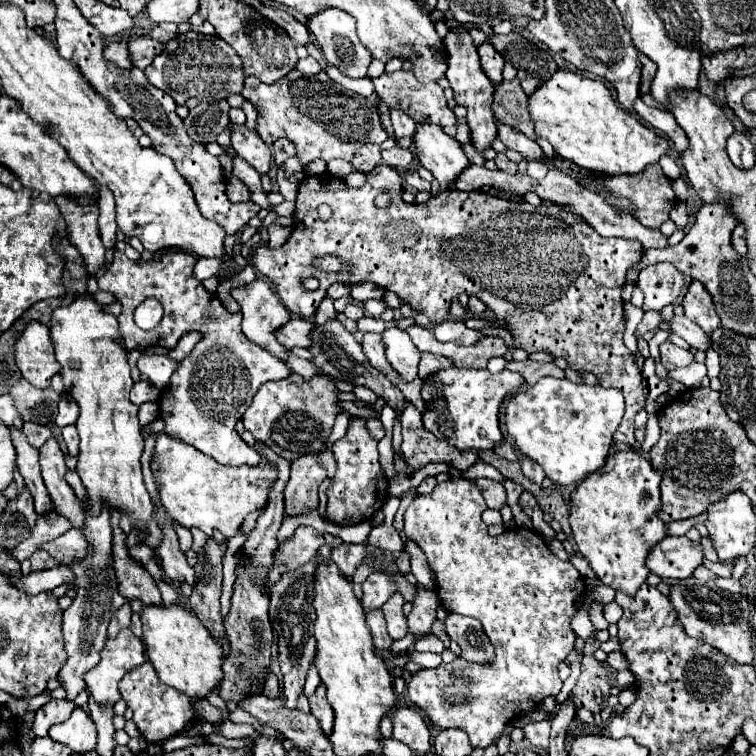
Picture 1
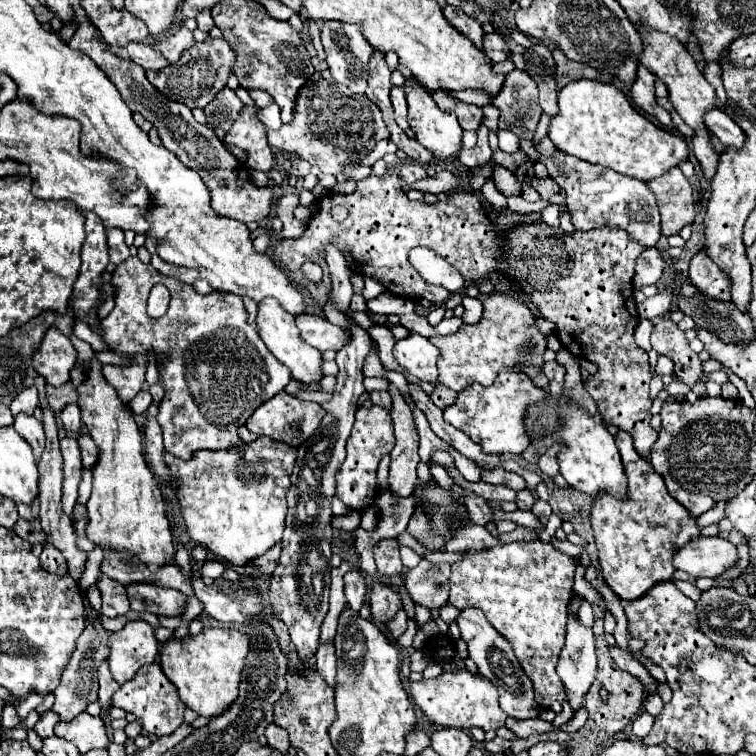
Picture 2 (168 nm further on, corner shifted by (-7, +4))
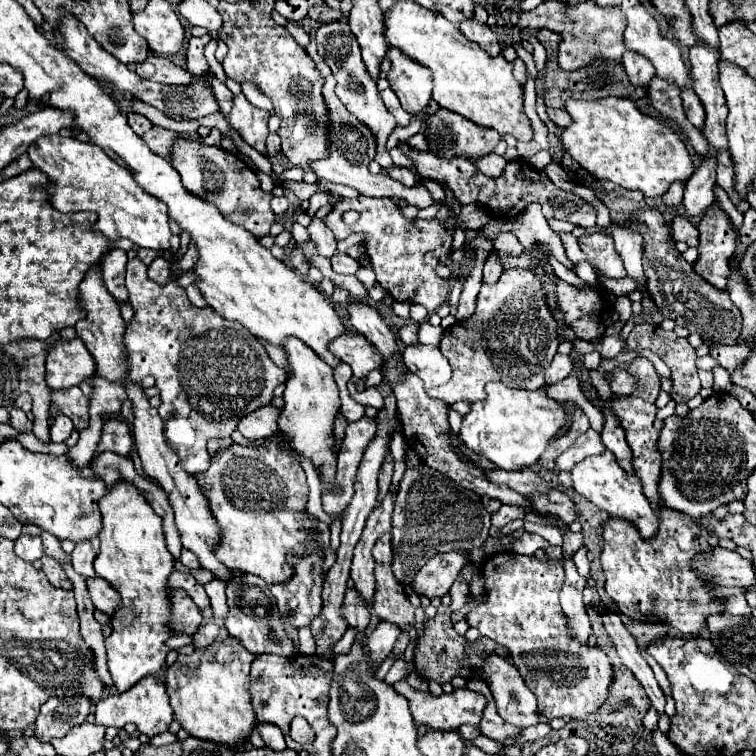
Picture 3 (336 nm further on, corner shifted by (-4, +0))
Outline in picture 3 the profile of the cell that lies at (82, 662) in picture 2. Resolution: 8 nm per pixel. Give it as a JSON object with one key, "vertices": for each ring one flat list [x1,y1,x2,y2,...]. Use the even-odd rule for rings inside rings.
{"vertices":[[50,698,36,718,34,736,42,742,52,738,62,738,72,726,84,722,92,712,92,702,88,698]]}

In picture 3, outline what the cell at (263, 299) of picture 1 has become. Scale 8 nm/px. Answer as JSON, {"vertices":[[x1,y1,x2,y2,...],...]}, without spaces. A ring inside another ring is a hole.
{"vertices":[[288,340,286,354,292,368,292,378,286,382,284,390,284,408,278,418,278,428,290,442,290,448,308,458,318,472,322,492,336,492,340,486,336,484,336,436,334,436,334,420,340,410,340,398,338,398,338,386,334,382,334,374,330,366,324,366,308,346,300,340]]}

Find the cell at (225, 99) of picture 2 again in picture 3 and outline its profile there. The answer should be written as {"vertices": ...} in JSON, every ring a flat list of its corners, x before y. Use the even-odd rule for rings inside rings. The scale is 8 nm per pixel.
{"vertices":[[210,78,208,84,210,84,210,88,212,88,212,92,214,92,214,96,216,96,218,104,220,104,220,112,224,116,228,116,228,112,232,110,232,98,234,98,234,94,218,78]]}

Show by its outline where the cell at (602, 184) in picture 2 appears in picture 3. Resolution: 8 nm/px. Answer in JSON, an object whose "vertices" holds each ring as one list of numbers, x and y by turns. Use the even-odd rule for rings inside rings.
{"vertices":[[594,226,594,228,576,228,572,234,578,238,578,236,586,234,586,232,606,232,606,230,616,232,616,234,612,232,612,236,616,236,614,238,616,240,616,252,622,258,628,276,638,280,636,290,644,292,644,286,646,286,646,276,644,276,644,270,642,270,644,244,642,244,640,234,632,234,632,230,616,230,616,226,610,226,610,228,598,228,598,226]]}

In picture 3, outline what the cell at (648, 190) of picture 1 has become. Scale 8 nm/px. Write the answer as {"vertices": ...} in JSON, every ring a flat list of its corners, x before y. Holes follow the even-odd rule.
{"vertices":[[674,218,672,238,686,242,688,246,698,246,698,228,688,218]]}

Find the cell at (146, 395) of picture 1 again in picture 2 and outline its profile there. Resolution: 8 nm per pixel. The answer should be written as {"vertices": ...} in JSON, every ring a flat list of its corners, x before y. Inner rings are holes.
{"vertices":[[141,390,141,392,137,392,133,398,131,398,131,408,133,408,133,412,135,414,145,414,145,410,149,408,149,404,153,402,153,398,151,398,151,394,149,392,145,392,145,390]]}

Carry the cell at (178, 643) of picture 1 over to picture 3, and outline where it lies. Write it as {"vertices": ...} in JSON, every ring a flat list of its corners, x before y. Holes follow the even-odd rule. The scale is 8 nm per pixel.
{"vertices":[[228,638,198,650,192,656,180,656,166,670,166,692,174,716,190,736,230,750,240,750,248,742,258,726,248,690,252,658,254,654,248,654,248,650,240,646,240,640]]}

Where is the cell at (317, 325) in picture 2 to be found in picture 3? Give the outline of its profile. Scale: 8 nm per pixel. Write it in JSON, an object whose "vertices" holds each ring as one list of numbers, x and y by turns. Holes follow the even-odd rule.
{"vertices":[[348,332,336,338,336,342,332,342,332,350,352,368,356,378,364,378,368,372,382,366,382,354,358,332]]}

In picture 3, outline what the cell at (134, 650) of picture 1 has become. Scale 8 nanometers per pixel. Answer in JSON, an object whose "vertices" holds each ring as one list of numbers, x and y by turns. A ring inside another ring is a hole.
{"vertices":[[120,482,120,486,110,488,110,494,104,496,100,502,100,512,104,520,104,528,100,532,100,554,96,556,94,570,96,576,104,578,120,596,120,608,112,614,112,634,106,638,106,652,108,652,108,670,112,674,114,686,118,692,130,690,138,680,144,676,156,674,170,652,166,640,172,636,168,626,170,622,170,592,168,592,168,578,174,572,174,558,166,548,162,518,146,506,146,498,136,490,130,482]]}

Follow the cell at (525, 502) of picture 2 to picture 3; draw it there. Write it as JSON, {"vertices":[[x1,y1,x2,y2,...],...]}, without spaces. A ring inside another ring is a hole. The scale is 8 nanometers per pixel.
{"vertices":[[504,504,498,512,492,514,492,526,502,528,502,526,506,526,508,522,518,520,518,518,524,518,524,510,518,508,518,506,508,506,508,504]]}

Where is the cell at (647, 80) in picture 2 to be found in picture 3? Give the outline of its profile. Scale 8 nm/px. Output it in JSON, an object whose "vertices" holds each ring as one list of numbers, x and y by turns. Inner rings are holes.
{"vertices":[[626,50,626,52,624,52,622,64,624,64,626,74,628,74,628,78,630,78,630,82,632,82,634,86,646,88,648,82,652,80,652,76,654,76,652,62,650,62,648,58,644,58,642,54,636,54,636,52,632,52,632,50]]}

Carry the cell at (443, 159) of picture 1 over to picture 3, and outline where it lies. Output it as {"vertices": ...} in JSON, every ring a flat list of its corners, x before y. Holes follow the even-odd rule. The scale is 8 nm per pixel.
{"vertices":[[388,46,386,56,392,62,386,78,390,82,390,88,396,92,400,104,410,114,422,112,432,96,432,72,394,46]]}

